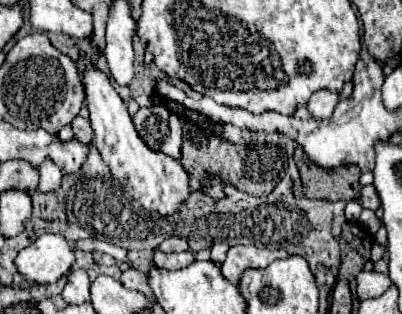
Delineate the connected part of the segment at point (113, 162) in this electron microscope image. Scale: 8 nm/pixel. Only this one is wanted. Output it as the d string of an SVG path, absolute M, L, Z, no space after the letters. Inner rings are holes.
M82 55L78 61L78 71L84 83L86 91L86 105L90 111L90 123L94 129L94 143L102 157L102 161L108 165L112 177L124 187L124 191L138 201L146 211L156 211L162 217L178 213L180 205L190 197L190 175L186 169L172 157L152 151L136 133L132 117L128 115L126 103L120 99L120 95L110 85L110 79L98 71L96 67L86 67L86 57Z

